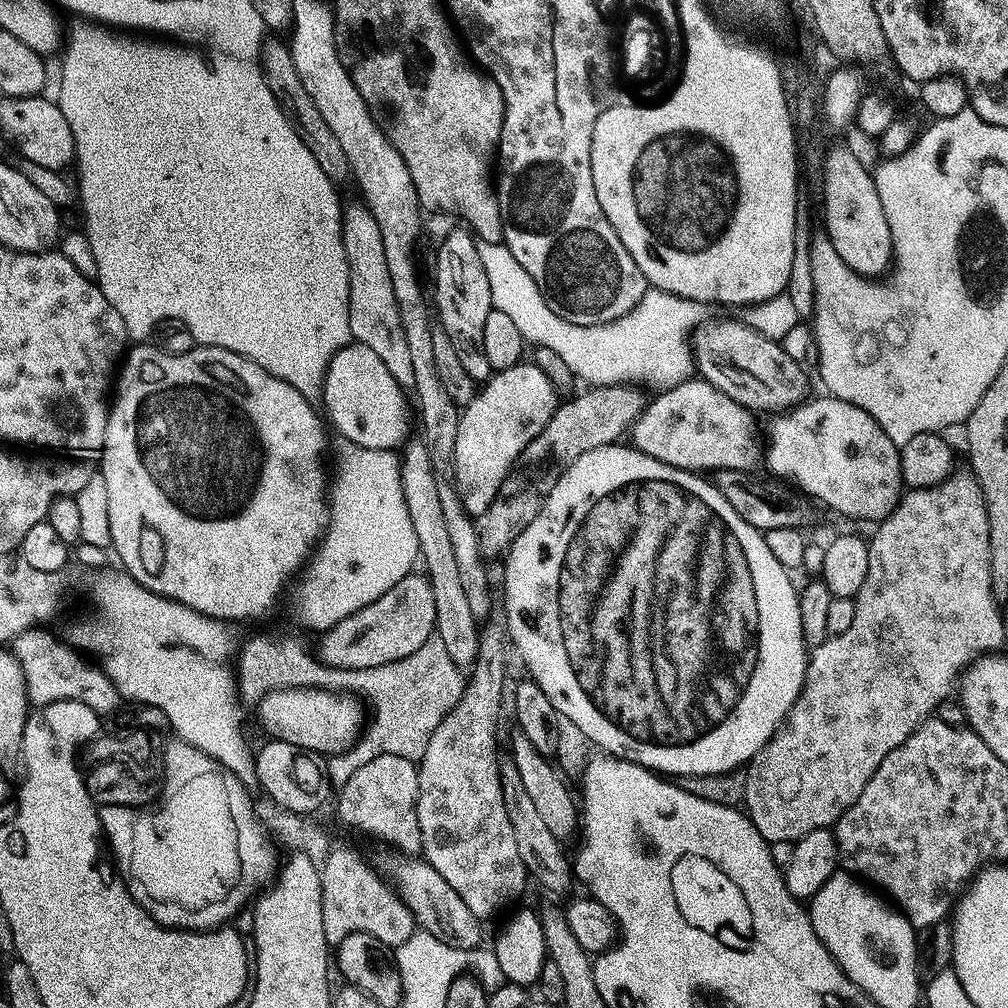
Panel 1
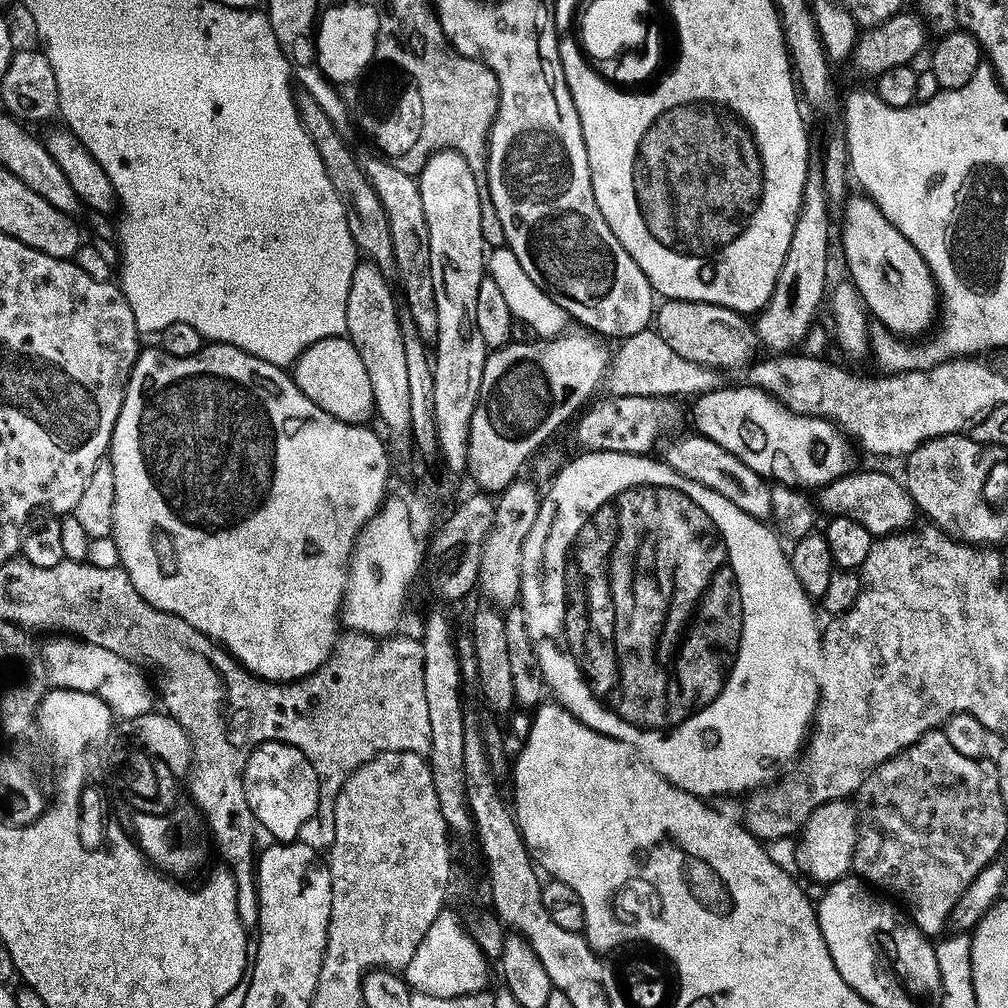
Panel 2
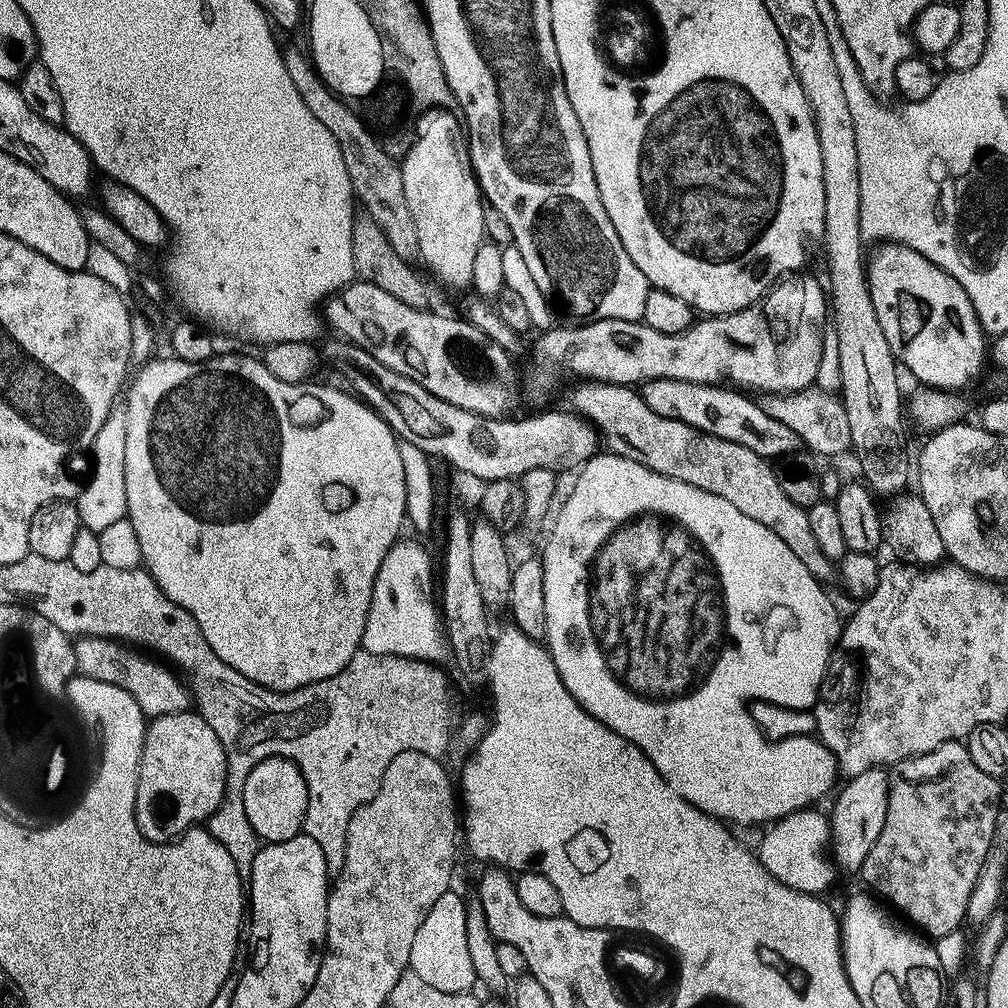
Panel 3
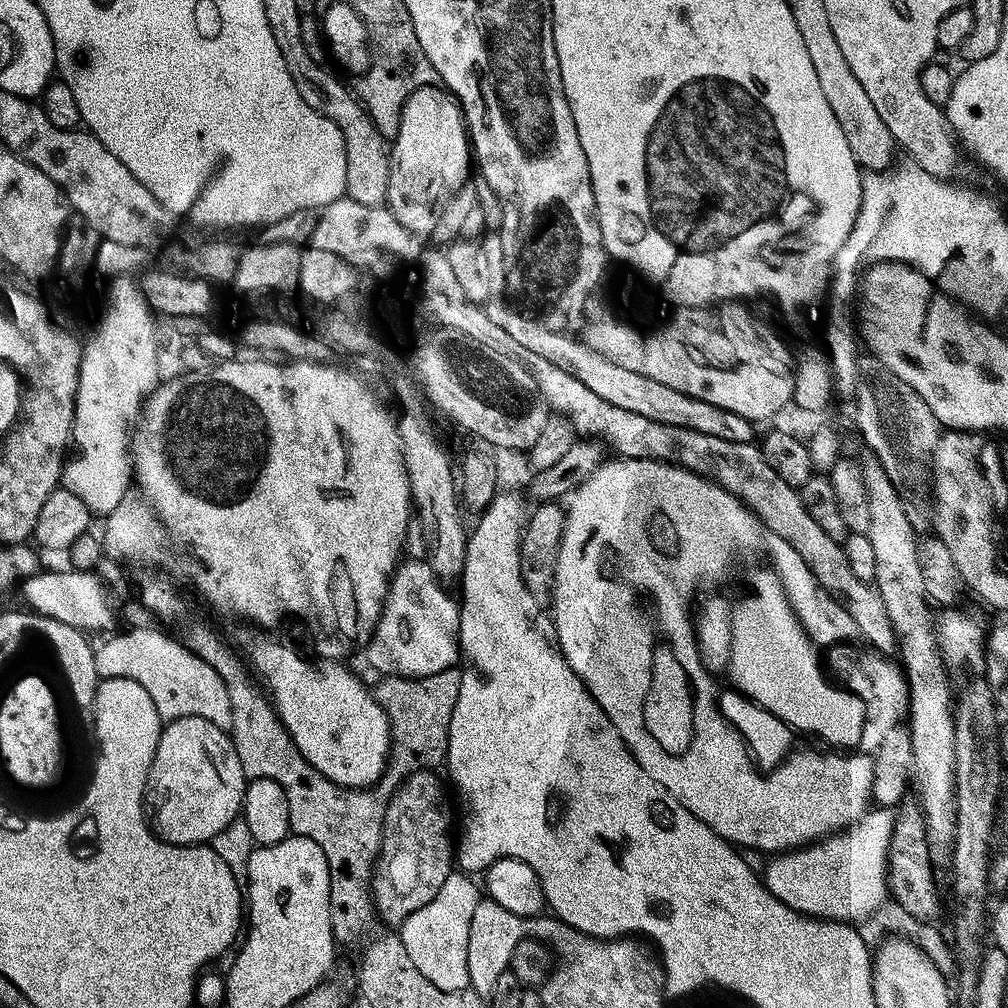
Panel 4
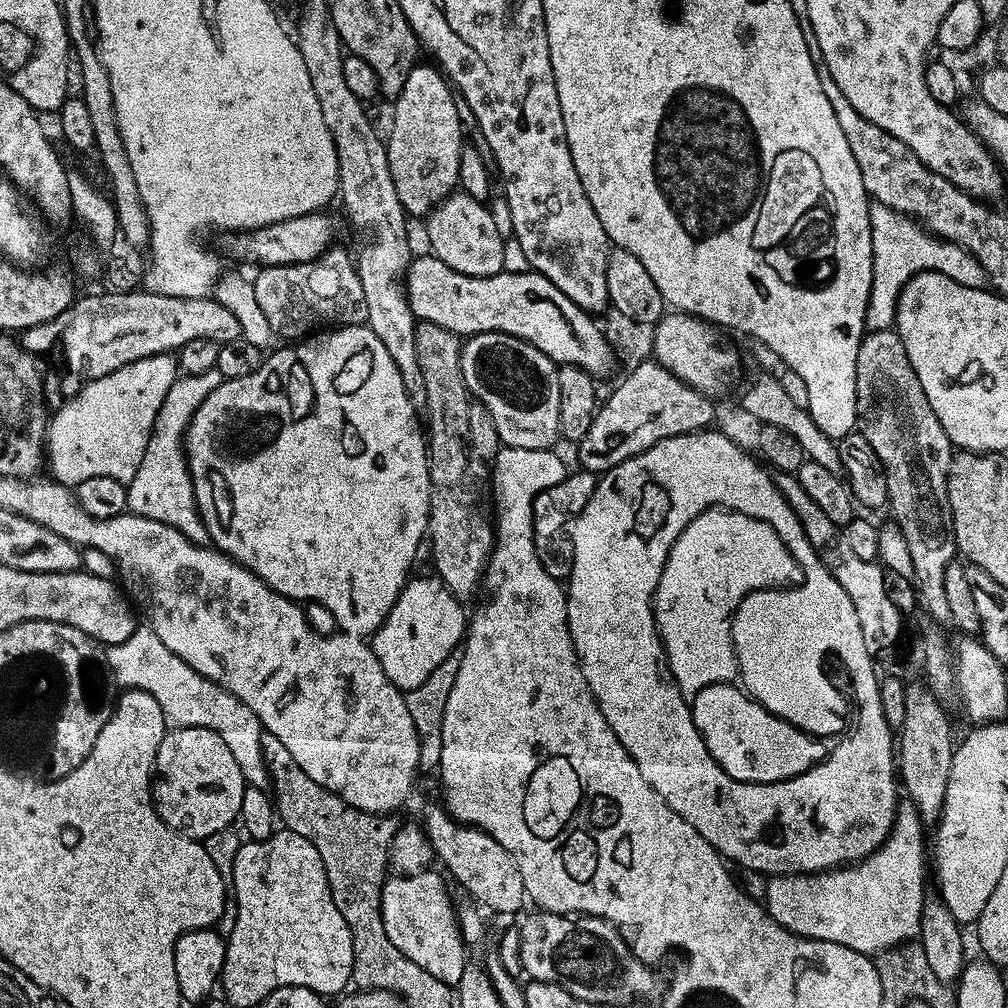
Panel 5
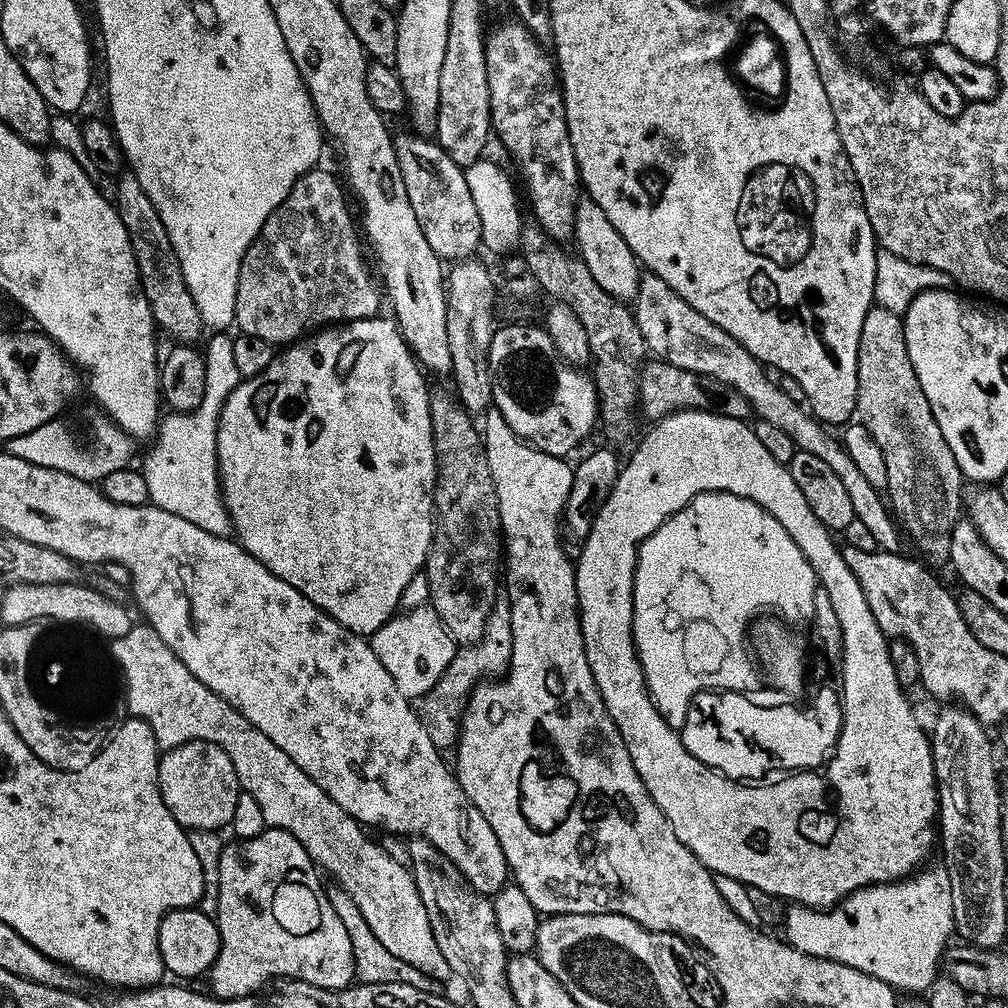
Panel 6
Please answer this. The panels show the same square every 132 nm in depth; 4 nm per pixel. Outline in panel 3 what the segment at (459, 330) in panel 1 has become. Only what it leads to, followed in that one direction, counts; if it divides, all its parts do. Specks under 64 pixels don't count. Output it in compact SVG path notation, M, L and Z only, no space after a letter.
M437 106L421 112L416 119L416 140L402 156L401 174L406 203L417 227L418 256L424 259L423 267L456 268L452 276L460 276L456 280L456 290L460 290L471 285L468 272L474 274L474 254L486 240L486 204L468 157L465 129L457 113L448 110Z

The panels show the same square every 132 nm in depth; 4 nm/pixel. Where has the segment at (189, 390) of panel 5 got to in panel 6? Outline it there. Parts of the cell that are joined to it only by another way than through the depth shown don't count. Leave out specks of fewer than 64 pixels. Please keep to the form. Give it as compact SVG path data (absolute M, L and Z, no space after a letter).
M228 334L209 335L208 349L203 349L204 362L206 368L206 388L202 395L202 402L199 403L193 412L169 411L167 415L159 421L154 439L150 446L152 449L144 456L142 471L146 478L146 490L148 499L162 510L167 510L170 514L178 514L178 518L186 518L198 530L207 530L209 534L215 536L231 537L234 529L232 519L224 505L224 496L220 492L220 467L216 457L216 447L218 446L218 422L222 414L222 406L226 398L240 385L241 376L238 374L238 366L234 362L233 337Z

